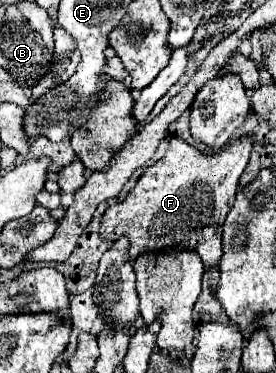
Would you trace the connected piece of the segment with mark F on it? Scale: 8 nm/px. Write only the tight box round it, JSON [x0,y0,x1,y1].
[99,136,253,268]

